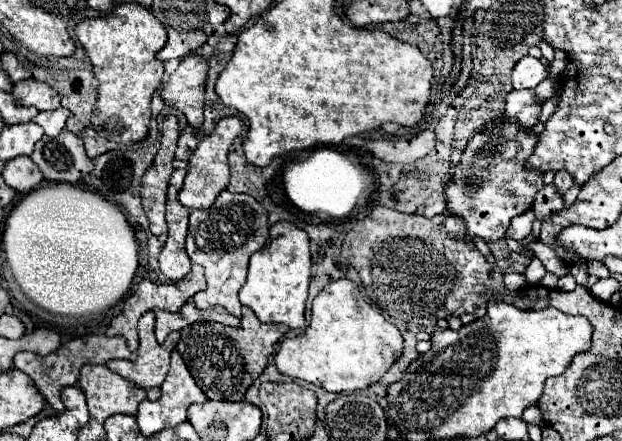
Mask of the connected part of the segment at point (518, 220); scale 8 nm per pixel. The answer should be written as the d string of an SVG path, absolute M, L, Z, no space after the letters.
M528 209L526 213L516 215L516 217L512 219L506 235L508 235L510 239L522 241L524 237L528 237L528 235L532 233L532 223L534 223L534 213L532 213L532 209Z

